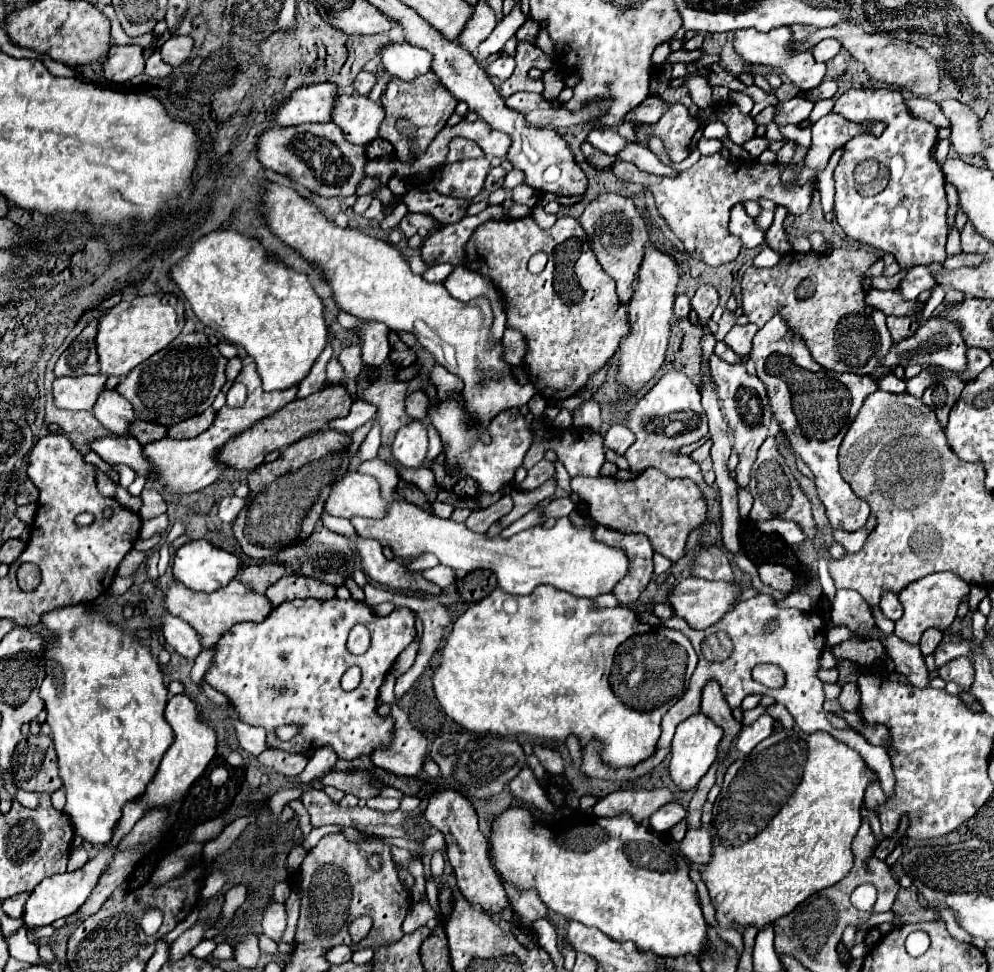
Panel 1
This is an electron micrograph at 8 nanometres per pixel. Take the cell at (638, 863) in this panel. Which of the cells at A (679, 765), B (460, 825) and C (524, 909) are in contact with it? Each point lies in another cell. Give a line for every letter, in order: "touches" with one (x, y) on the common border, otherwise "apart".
A: apart
B: touches (492, 861)
C: touches (528, 890)

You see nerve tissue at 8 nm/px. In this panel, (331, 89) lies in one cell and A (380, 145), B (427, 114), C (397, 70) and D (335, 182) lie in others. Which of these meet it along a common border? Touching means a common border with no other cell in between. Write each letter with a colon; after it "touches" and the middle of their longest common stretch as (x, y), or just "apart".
A: apart
B: apart
C: apart
D: touches (301, 123)

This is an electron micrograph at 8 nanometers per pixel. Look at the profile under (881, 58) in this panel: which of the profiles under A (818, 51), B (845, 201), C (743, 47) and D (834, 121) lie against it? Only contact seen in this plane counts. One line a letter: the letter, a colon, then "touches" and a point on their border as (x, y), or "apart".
A: touches (828, 38)
B: touches (882, 84)
C: touches (797, 50)
D: apart

